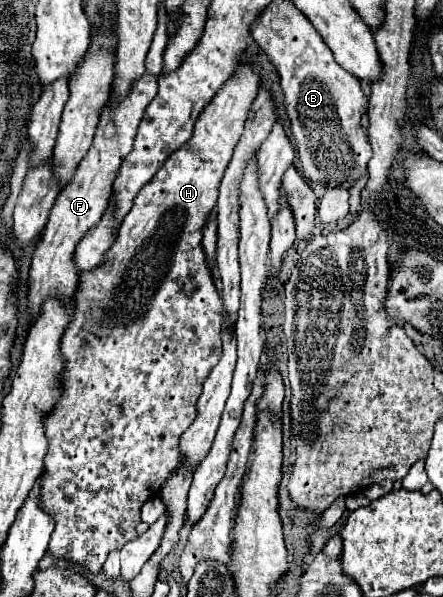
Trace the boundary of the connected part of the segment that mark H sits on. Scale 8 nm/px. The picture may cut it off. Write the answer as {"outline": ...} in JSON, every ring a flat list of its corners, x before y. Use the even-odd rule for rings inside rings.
{"outline":[[240,62,236,66,234,74,222,84,222,88,216,92,216,96,210,100,210,104,206,104,206,108,198,116,192,138,186,144,182,144,176,152,172,152,172,156,162,164,162,168,156,172,156,176,140,190,140,194,134,200,132,210,122,220,118,238,108,252,108,260,100,268,94,268,90,272,84,272,84,276,80,276,74,320,62,338,62,354,66,358,66,370,62,374,62,396,60,396,58,404,54,406,54,410,44,420,46,436,48,436,48,454,46,454,44,474,42,474,40,482,42,482,42,504,46,506,46,510,52,514,52,518,56,522,48,552,54,558,66,558,74,564,80,564,80,566,88,568,90,572,100,572,102,564,106,562,106,556,112,550,120,550,126,542,136,540,136,536,138,536,136,526,140,524,140,508,146,500,160,494,164,480,172,474,172,468,176,468,176,464,180,464,180,436,188,430,188,426,196,418,196,400,200,398,202,384,222,356,222,336,220,336,222,304,220,304,220,294,212,282,212,274,206,264,204,250,200,248,200,240,202,240,202,228,210,216,210,210,216,206,220,180,222,180,224,170,232,158,232,152,240,140,240,132,244,130,244,122,246,122,250,104,256,98,258,86,260,86,260,74,258,74,258,70,254,70,254,64]]}

